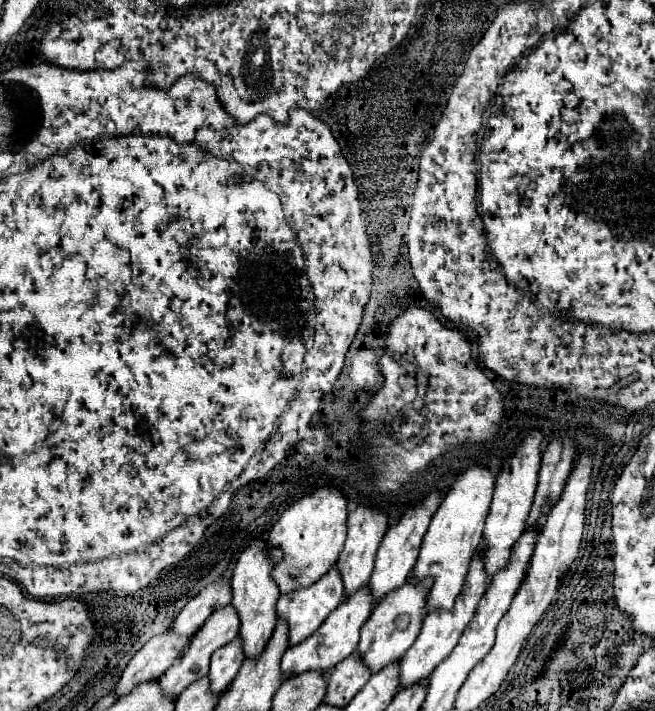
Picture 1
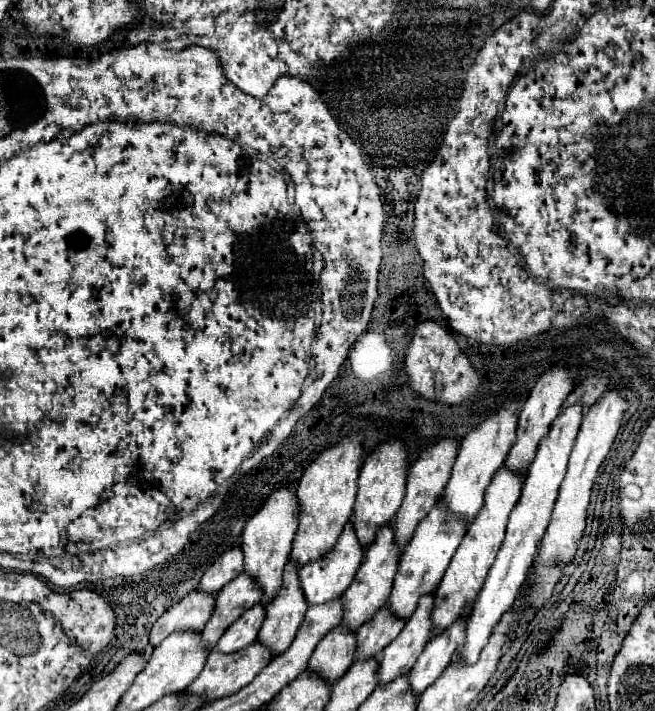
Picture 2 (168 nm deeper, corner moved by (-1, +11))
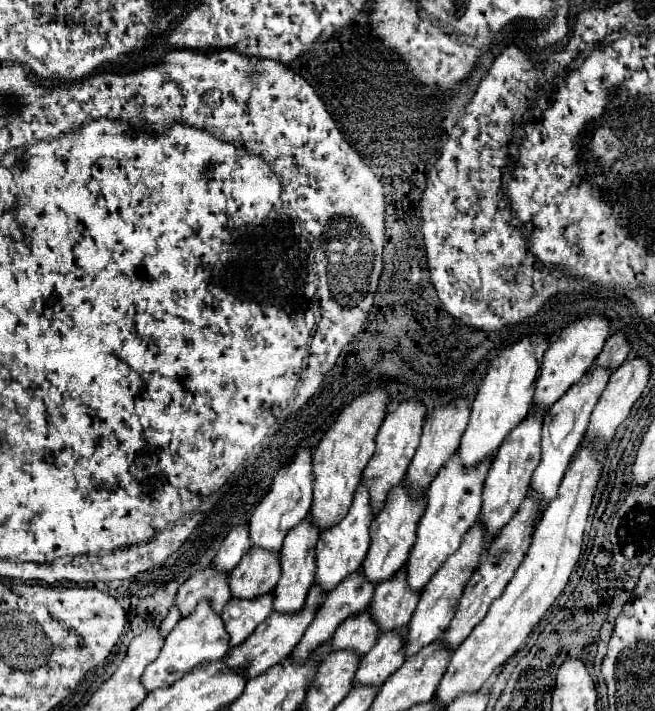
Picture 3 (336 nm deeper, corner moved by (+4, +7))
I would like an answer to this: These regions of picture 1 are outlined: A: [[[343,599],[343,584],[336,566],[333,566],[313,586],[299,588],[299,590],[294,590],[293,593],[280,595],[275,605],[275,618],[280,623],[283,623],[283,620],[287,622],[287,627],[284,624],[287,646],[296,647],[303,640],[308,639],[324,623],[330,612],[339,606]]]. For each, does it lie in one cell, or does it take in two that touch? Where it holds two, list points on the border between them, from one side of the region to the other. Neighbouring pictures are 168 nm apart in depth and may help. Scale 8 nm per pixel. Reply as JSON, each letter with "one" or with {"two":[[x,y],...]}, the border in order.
{"A":"one"}

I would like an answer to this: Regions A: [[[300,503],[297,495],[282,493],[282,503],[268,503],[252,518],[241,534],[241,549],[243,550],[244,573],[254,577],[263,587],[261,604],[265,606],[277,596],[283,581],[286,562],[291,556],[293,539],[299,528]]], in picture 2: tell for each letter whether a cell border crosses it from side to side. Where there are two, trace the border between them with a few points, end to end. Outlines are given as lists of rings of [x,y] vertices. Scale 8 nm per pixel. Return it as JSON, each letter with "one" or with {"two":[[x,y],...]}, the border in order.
{"A":"one"}

